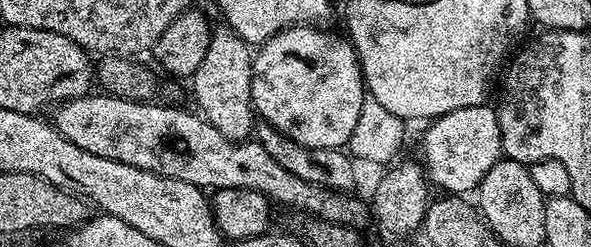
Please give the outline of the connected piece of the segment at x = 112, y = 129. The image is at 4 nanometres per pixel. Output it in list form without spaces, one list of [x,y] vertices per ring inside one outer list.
[[[89,93],[70,99],[67,103],[59,104],[55,108],[56,119],[54,126],[66,141],[74,141],[78,149],[86,149],[86,153],[94,153],[94,157],[106,157],[110,161],[118,161],[126,165],[134,165],[143,171],[149,171],[162,177],[170,177],[178,181],[186,181],[190,185],[201,189],[215,189],[217,187],[237,187],[238,189],[254,189],[258,193],[268,196],[273,204],[285,203],[296,211],[305,211],[305,216],[313,219],[325,219],[331,223],[341,223],[347,227],[364,229],[370,223],[370,207],[356,196],[356,193],[348,191],[328,190],[307,183],[294,173],[274,161],[266,149],[257,141],[245,141],[235,143],[222,133],[214,125],[210,125],[199,114],[191,115],[180,107],[167,107],[157,101],[141,101],[138,99],[123,99],[120,95],[111,93]]]

